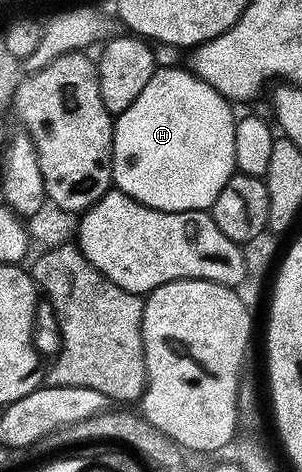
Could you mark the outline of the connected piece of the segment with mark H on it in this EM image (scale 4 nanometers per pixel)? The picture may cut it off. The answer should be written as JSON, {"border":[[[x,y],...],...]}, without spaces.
{"border":[[[156,68],[155,74],[145,83],[141,95],[129,103],[125,112],[114,118],[113,159],[111,176],[114,188],[120,189],[135,201],[161,211],[210,210],[211,204],[221,195],[221,187],[237,171],[233,135],[236,114],[231,114],[232,102],[223,97],[209,83],[183,69]]]}

